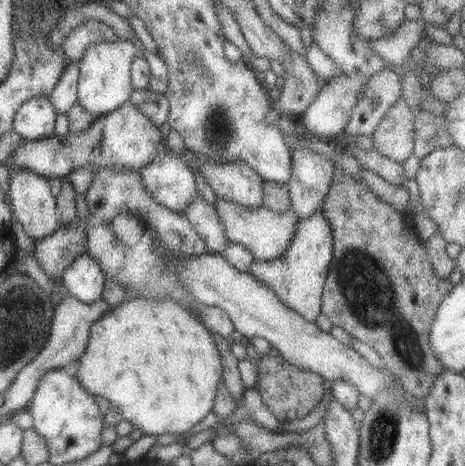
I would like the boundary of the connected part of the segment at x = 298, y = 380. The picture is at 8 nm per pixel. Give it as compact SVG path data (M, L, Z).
M275 350L259 358L256 364L258 378L256 390L260 394L262 403L267 406L275 418L283 421L295 420L304 417L315 408L324 394L323 379L315 373L301 371L283 360Z

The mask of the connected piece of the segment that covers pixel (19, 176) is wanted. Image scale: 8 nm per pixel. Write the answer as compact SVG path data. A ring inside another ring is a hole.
M9 168L8 171L8 195L12 216L15 216L15 220L23 228L25 236L29 236L35 241L49 236L59 227L59 221L57 220L55 197L49 191L47 178L29 172L29 170L11 170Z

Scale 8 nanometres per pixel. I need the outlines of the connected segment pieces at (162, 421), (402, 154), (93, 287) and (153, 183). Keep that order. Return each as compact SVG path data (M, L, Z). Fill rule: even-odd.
M128 298L118 305L113 306L112 310L107 311L99 320L96 320L91 327L88 328L88 339L83 354L78 358L78 367L74 374L79 385L96 396L107 400L112 408L119 416L121 420L128 420L131 423L132 428L139 428L143 435L156 436L158 434L178 434L187 432L197 422L201 422L209 412L212 412L212 404L214 396L217 390L217 384L222 382L222 366L220 363L220 354L213 342L213 338L207 329L203 327L195 316L192 316L187 310L183 309L181 305L171 301L163 300L145 300L145 298Z
M401 95L389 108L370 135L373 148L393 162L401 164L412 154L414 117Z
M81 254L68 263L60 280L67 295L79 302L90 304L99 300L103 290L104 276L95 260Z
M161 154L139 168L139 177L155 203L176 213L198 196L193 172L179 155Z

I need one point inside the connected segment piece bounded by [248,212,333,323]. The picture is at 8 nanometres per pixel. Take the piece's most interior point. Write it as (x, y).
(296, 277)

